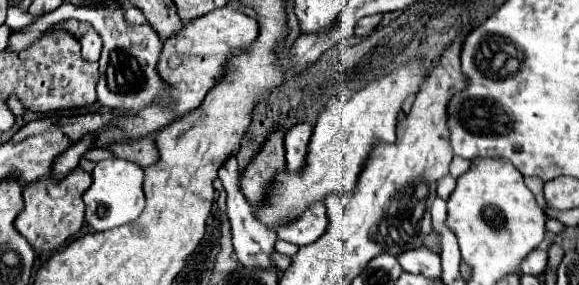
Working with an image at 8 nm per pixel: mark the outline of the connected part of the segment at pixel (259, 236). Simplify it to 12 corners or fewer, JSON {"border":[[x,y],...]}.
{"border":[[230,157],[218,177],[228,195],[228,219],[238,261],[274,267],[277,234],[258,223],[238,187]]}

